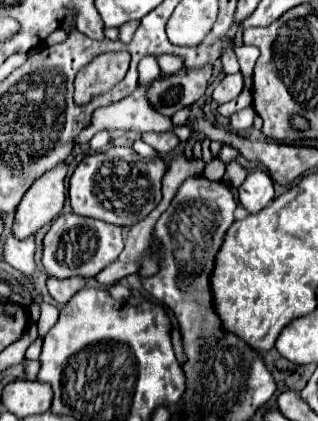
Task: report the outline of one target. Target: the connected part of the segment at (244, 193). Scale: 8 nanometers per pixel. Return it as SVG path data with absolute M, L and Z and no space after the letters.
M254 170L248 174L244 184L238 188L240 204L250 212L256 214L266 208L274 200L274 182L264 170Z

